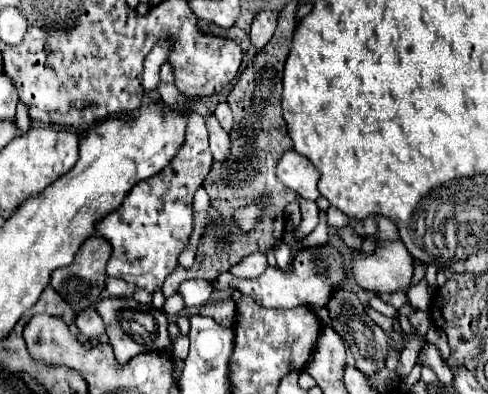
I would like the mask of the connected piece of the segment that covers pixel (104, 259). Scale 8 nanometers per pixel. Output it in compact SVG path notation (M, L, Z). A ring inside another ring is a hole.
M90 236L80 246L80 250L76 252L74 262L70 266L54 270L50 286L74 308L82 308L84 304L94 304L100 298L100 294L102 294L102 290L106 286L106 278L108 278L106 276L106 264L108 264L110 256L112 256L112 246L108 246L106 238Z

